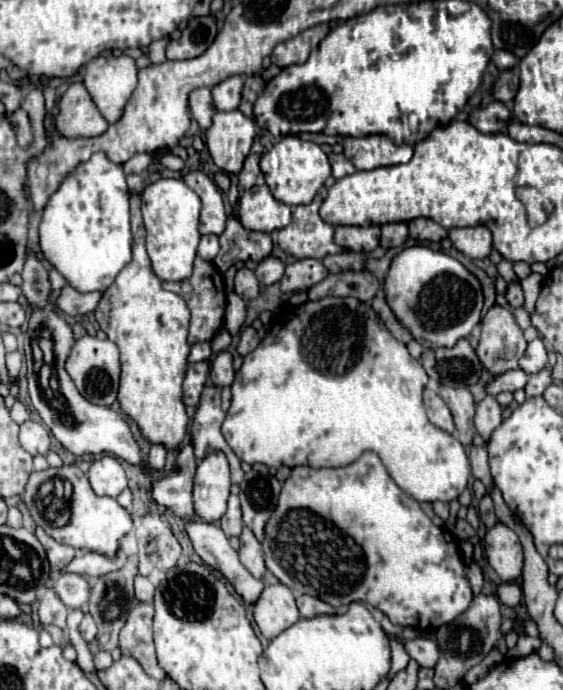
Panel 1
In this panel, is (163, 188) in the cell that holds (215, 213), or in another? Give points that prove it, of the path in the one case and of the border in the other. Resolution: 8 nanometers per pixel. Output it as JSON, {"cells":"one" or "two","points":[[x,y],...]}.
{"cells":"two","points":[[179,176],[200,198],[199,230],[201,236]]}

